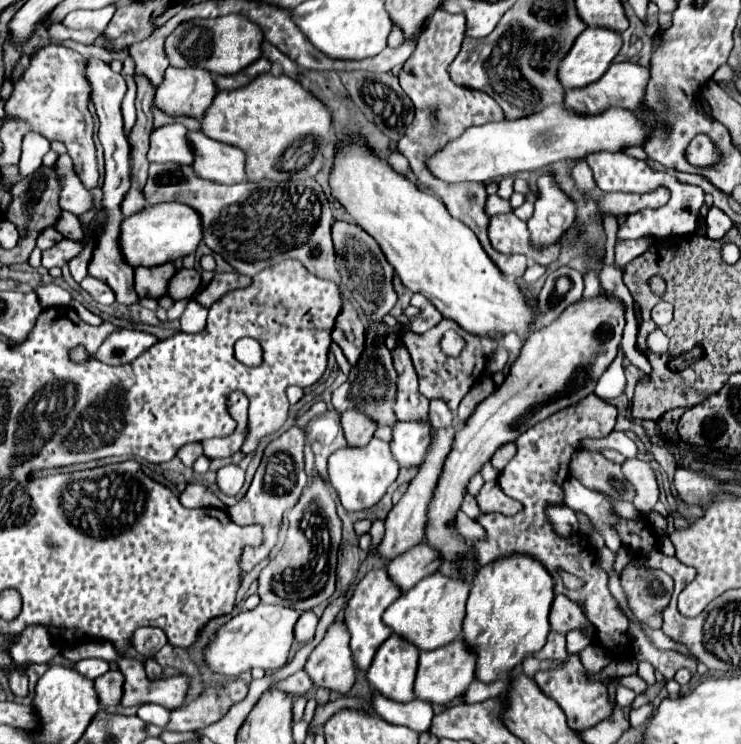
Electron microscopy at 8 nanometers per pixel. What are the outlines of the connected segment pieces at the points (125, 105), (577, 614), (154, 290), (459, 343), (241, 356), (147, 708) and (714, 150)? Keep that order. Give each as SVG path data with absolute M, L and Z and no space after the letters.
M129 75L125 78L128 90L123 99L121 109L124 119L124 130L126 136L133 128L136 122L136 108L135 108L135 99L137 94L137 85L133 75Z
M563 594L555 596L551 614L549 614L549 622L551 622L551 630L561 632L561 634L567 634L573 628L587 626L587 618L583 616L581 608Z
M163 264L157 268L137 268L135 270L135 290L139 298L155 298L167 294L167 284L173 278L173 272L177 272L175 264Z
M449 330L449 332L445 334L443 342L441 342L441 348L443 348L449 356L457 356L457 354L461 352L461 348L463 348L463 340L461 340L453 330Z
M241 338L237 344L235 344L235 356L239 362L247 364L247 366L259 366L261 364L261 346L257 340L253 338Z
M145 704L145 706L139 706L137 710L137 716L149 724L155 724L159 728L163 728L167 722L169 722L169 712L163 708L163 706L157 706L157 704Z
M695 136L689 142L685 154L687 154L687 162L693 166L699 166L699 168L713 166L713 164L721 162L721 158L723 158L723 152L707 136Z

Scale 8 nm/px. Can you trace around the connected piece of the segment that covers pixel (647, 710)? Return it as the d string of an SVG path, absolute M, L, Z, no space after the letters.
M645 704L645 706L641 706L641 708L631 710L631 714L629 714L629 724L631 724L631 728L643 726L643 724L649 720L651 712L653 712L653 704Z

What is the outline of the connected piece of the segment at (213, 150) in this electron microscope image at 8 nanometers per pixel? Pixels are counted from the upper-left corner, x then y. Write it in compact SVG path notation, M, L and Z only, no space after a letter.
M189 132L189 140L195 148L193 168L201 178L217 184L237 184L247 178L243 150L217 142L203 132Z

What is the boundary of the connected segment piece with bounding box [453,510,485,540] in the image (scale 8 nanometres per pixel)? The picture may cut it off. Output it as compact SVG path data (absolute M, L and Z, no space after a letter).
M461 510L455 516L455 530L465 538L465 540L477 540L477 538L485 538L485 532L479 524L475 524L469 516L465 516Z

